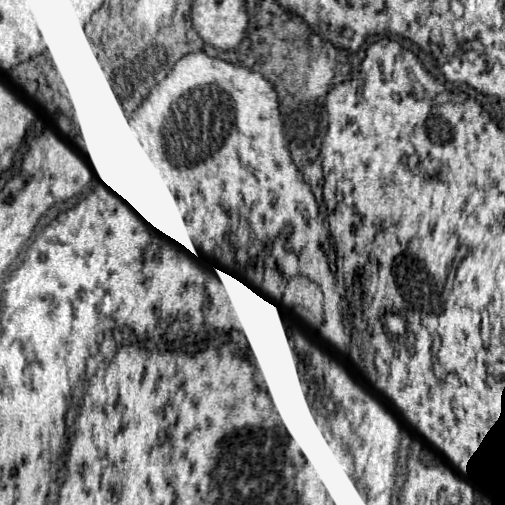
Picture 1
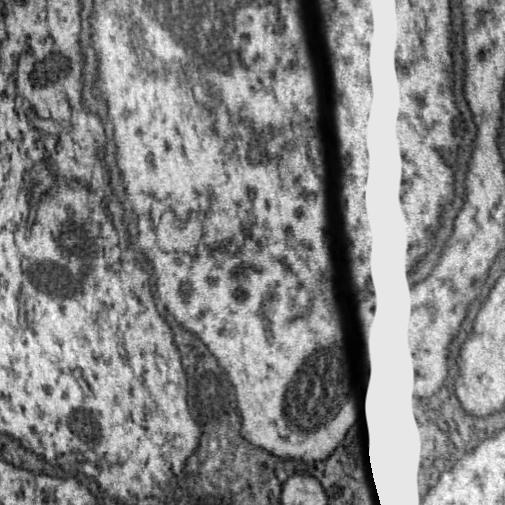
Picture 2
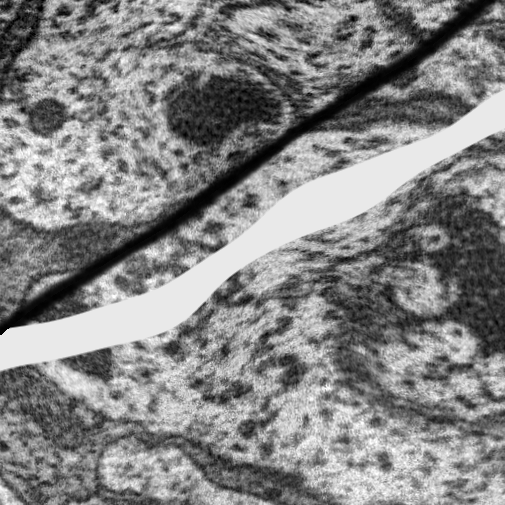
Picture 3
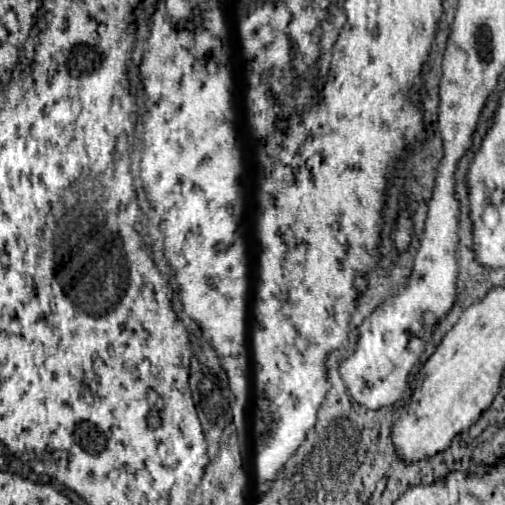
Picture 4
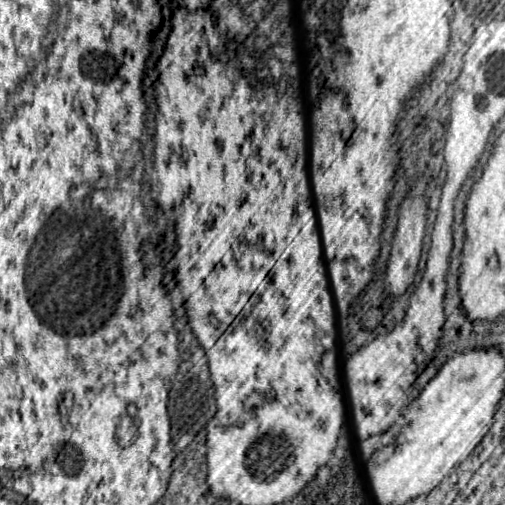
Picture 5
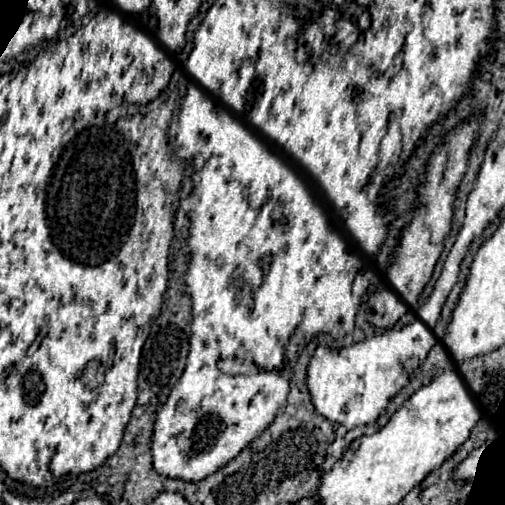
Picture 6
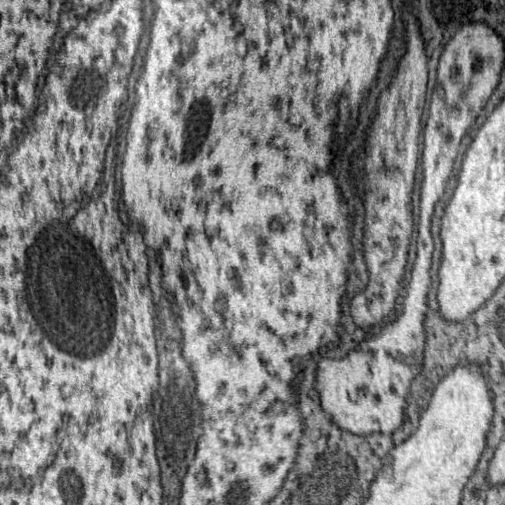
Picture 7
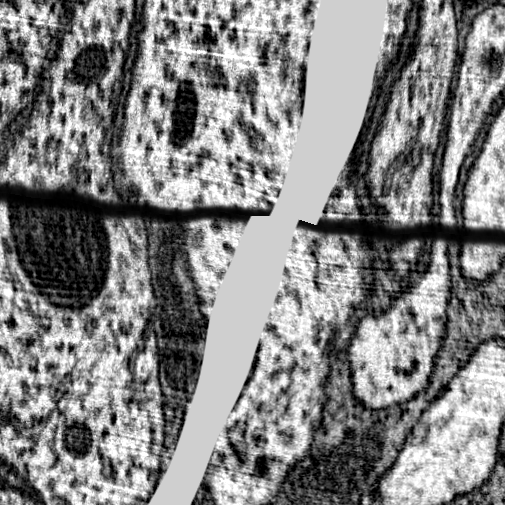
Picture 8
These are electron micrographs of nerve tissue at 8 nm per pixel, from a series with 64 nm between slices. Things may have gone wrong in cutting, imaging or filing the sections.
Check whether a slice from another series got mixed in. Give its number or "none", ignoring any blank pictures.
none

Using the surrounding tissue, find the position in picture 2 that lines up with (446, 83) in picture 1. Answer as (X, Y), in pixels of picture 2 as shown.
(83, 472)

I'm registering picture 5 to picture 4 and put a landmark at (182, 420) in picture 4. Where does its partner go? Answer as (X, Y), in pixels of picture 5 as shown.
(151, 431)

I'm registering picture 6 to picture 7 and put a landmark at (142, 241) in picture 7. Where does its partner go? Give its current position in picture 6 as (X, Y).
(192, 163)

